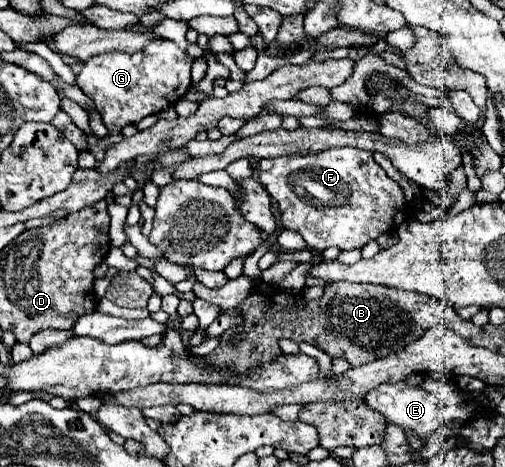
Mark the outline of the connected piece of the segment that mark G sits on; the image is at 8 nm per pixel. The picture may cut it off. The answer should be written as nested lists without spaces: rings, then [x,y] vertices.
[[[160,39],[158,43],[146,45],[138,55],[112,51],[90,57],[78,73],[76,83],[96,103],[110,133],[120,133],[124,125],[134,125],[180,101],[190,89],[190,69],[192,57],[182,53],[172,41]]]

